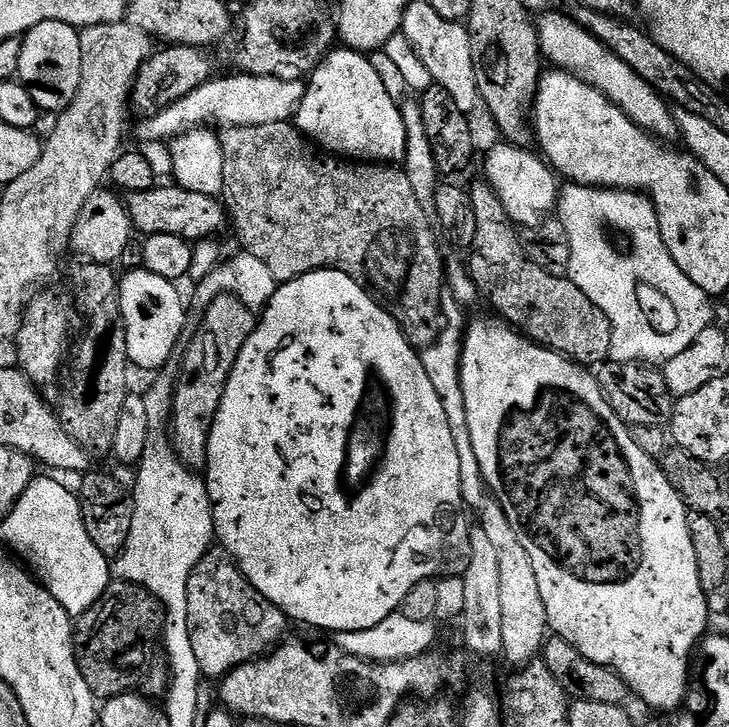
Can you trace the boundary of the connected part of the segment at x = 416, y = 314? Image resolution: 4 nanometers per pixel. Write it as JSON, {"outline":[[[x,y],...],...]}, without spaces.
{"outline":[[[286,120],[266,122],[266,126],[224,128],[219,133],[219,138],[222,146],[222,158],[224,159],[224,165],[222,166],[222,174],[224,175],[222,203],[228,214],[230,228],[236,231],[236,236],[240,239],[241,246],[244,247],[241,249],[247,255],[266,262],[270,274],[274,274],[274,278],[278,282],[293,280],[302,274],[316,272],[319,268],[338,270],[350,278],[354,278],[354,282],[361,284],[383,308],[388,309],[389,314],[400,324],[400,329],[404,331],[404,336],[412,343],[413,348],[423,350],[435,343],[439,338],[442,325],[440,298],[446,285],[446,260],[445,257],[440,257],[440,248],[436,245],[437,229],[434,227],[429,213],[418,202],[418,198],[414,198],[414,186],[410,186],[410,178],[404,173],[403,167],[375,162],[342,162],[341,157],[335,154],[319,154],[320,156],[316,156],[317,149],[312,141],[296,129],[295,123]]]}

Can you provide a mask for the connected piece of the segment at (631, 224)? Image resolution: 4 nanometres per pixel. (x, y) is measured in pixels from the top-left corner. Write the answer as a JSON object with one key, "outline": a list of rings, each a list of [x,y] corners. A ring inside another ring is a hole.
{"outline":[[[565,183],[560,189],[558,197],[558,219],[562,222],[562,226],[566,230],[566,238],[570,238],[570,270],[567,279],[574,282],[574,286],[578,286],[578,290],[582,290],[582,294],[586,294],[586,298],[590,298],[590,302],[594,302],[594,306],[598,306],[598,310],[602,310],[602,314],[606,314],[606,318],[610,318],[610,326],[612,327],[612,341],[610,342],[610,360],[614,364],[635,364],[637,362],[647,362],[652,366],[663,365],[664,361],[675,358],[676,355],[682,354],[682,350],[686,350],[686,346],[690,346],[694,342],[694,338],[698,338],[698,334],[702,334],[702,330],[706,330],[713,323],[712,320],[712,304],[713,301],[698,286],[694,286],[694,282],[690,282],[690,278],[686,278],[686,274],[682,274],[682,270],[678,270],[674,258],[670,258],[670,250],[666,250],[666,242],[662,242],[662,230],[658,226],[658,214],[654,210],[651,199],[644,192],[626,192],[622,188],[590,188],[586,184]],[[609,224],[616,232],[621,232],[626,239],[632,243],[632,256],[620,256],[620,252],[614,245],[608,241],[608,232],[604,227]],[[641,280],[644,284],[652,284],[652,288],[656,292],[661,292],[670,303],[676,307],[676,312],[680,315],[680,321],[676,324],[672,336],[668,332],[659,332],[650,321],[644,317],[644,308],[636,301],[636,283]]]}

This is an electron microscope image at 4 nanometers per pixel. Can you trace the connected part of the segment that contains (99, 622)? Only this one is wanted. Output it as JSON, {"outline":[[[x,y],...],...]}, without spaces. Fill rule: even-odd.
{"outline":[[[113,579],[109,583],[108,588],[104,592],[104,597],[97,602],[86,614],[78,617],[74,624],[74,643],[76,645],[76,661],[78,662],[78,670],[82,670],[82,678],[86,678],[86,686],[90,686],[92,693],[101,701],[111,698],[111,696],[120,696],[123,692],[130,692],[139,689],[145,683],[150,672],[153,671],[154,665],[152,663],[156,660],[156,652],[158,656],[158,649],[162,644],[162,637],[164,635],[164,625],[166,623],[166,613],[164,605],[154,594],[150,594],[150,590],[146,590],[137,584],[131,584],[125,580]]]}

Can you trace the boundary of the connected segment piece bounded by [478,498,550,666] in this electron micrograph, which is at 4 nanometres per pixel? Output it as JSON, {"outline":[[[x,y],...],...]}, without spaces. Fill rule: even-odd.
{"outline":[[[496,499],[486,500],[485,505],[478,512],[478,518],[480,518],[479,528],[486,530],[498,554],[498,571],[502,577],[500,600],[502,601],[503,659],[506,658],[510,663],[516,664],[512,666],[530,664],[541,655],[550,632],[546,606],[538,590],[538,578],[534,578],[534,566],[530,562],[530,554],[522,550],[522,542],[518,542],[514,526],[510,526],[510,518],[506,518],[502,506]]]}

